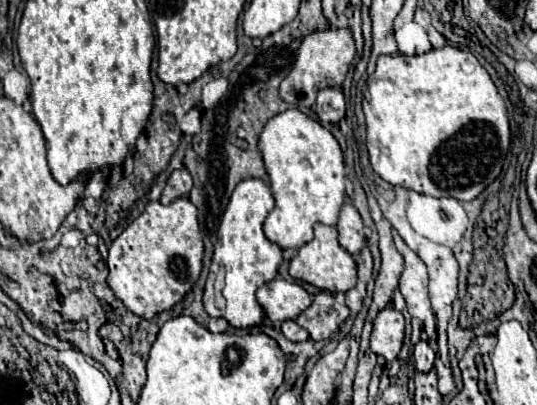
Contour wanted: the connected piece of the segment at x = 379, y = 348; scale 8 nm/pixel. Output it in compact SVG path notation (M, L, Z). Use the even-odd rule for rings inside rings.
M383 309L379 311L373 333L371 333L371 351L377 355L383 355L387 361L397 359L401 345L403 345L403 333L405 331L405 319L395 309Z

